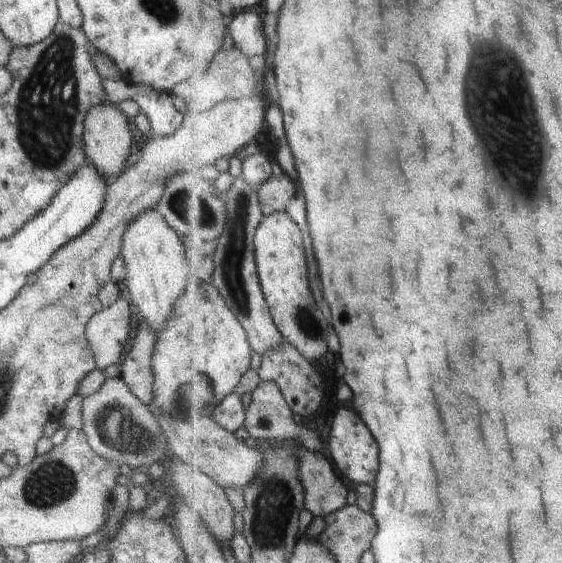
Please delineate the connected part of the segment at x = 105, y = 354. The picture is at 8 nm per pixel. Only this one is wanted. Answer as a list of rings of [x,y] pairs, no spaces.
[[[120,292],[120,297],[108,307],[103,307],[88,320],[85,336],[89,341],[97,368],[104,370],[117,363],[123,346],[130,337],[131,310]]]

